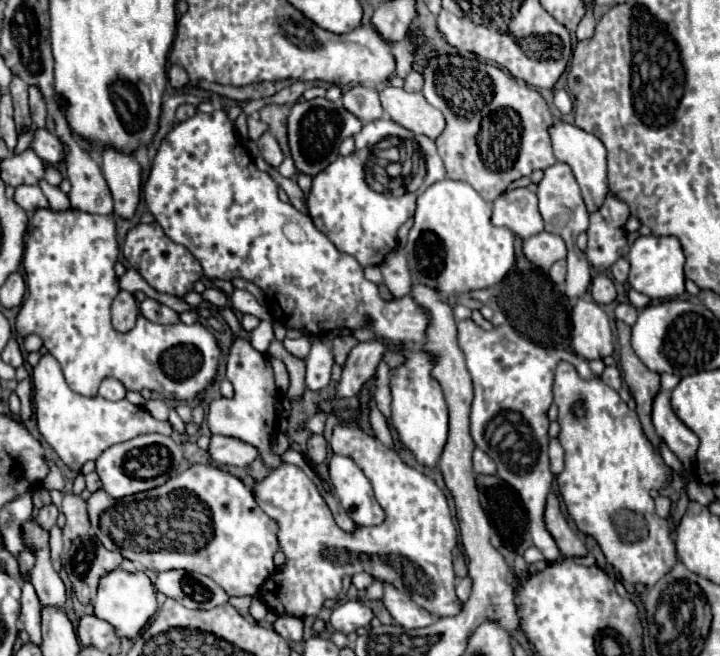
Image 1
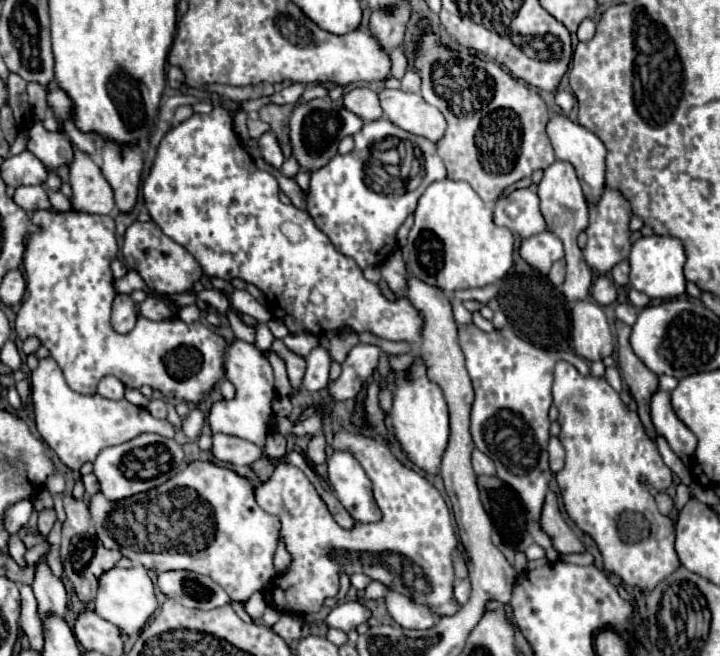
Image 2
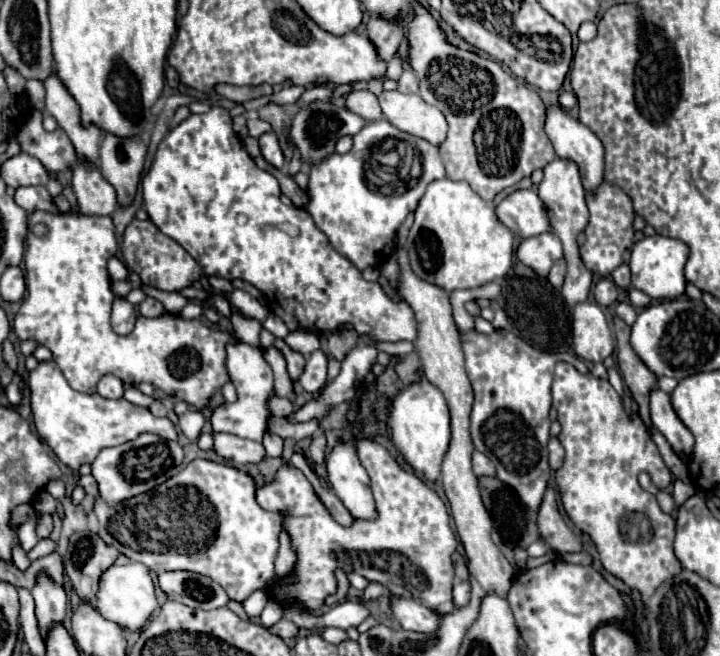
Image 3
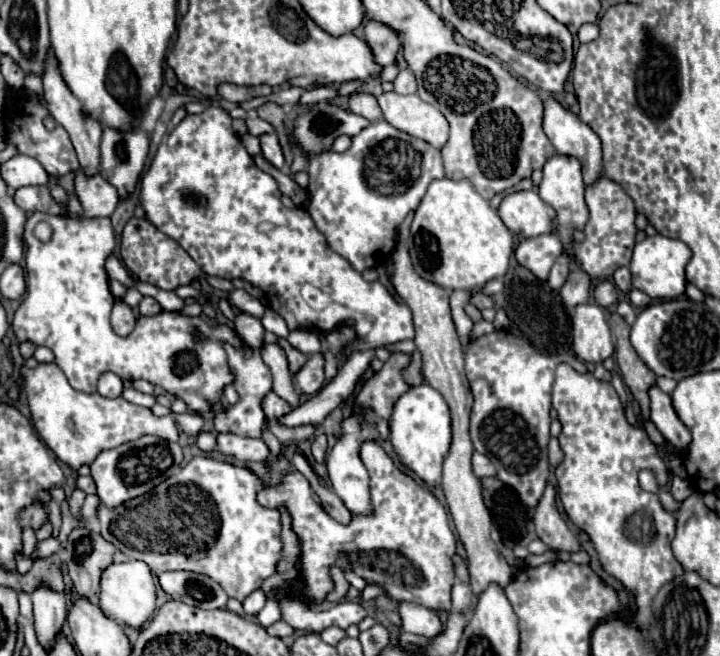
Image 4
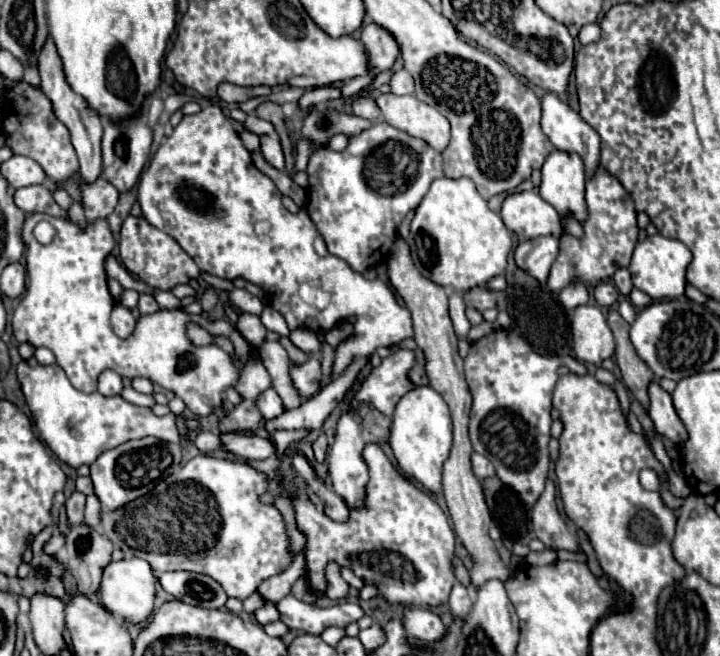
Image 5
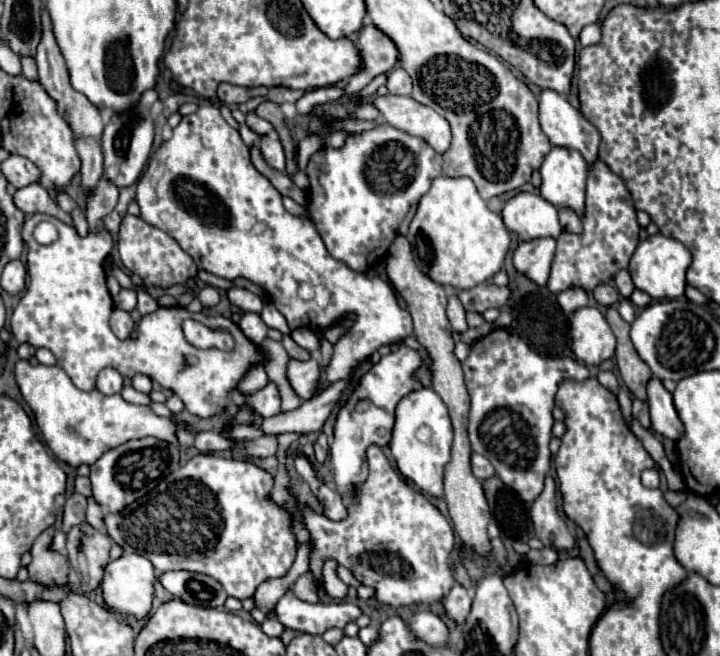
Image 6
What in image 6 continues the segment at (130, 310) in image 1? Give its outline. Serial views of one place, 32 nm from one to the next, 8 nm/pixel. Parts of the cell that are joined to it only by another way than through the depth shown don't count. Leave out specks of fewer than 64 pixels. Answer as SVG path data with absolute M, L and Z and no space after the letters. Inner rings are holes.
M114 310L112 316L110 316L110 328L116 334L116 338L126 340L130 336L130 332L134 330L134 320L132 320L132 316L128 312Z

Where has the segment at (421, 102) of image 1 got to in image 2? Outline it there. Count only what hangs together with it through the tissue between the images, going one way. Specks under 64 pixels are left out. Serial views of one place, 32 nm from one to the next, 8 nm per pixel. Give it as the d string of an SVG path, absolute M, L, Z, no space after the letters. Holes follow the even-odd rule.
M382 90L380 106L384 110L384 116L392 124L410 134L424 136L434 144L442 140L446 132L446 120L442 112L424 102L420 94L408 94L402 90Z

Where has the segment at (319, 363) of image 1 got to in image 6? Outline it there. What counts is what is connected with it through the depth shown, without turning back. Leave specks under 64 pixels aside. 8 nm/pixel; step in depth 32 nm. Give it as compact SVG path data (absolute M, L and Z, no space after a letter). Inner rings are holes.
M288 360L286 378L292 386L292 390L298 394L300 400L310 400L318 394L318 382L320 382L320 366L314 360Z

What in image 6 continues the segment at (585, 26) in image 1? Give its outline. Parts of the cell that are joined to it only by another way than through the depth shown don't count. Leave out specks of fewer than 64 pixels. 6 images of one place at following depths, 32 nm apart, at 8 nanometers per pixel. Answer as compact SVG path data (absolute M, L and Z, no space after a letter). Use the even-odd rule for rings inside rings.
M598 24L586 26L586 28L582 30L582 34L580 34L580 42L586 44L586 46L590 46L590 44L598 44L600 38L602 38L602 30L600 30Z

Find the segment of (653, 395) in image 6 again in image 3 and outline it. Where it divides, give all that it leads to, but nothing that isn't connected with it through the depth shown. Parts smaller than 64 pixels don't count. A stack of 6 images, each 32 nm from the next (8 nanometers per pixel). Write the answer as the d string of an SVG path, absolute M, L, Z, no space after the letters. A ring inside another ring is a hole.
M654 388L650 392L650 412L652 412L652 424L666 436L672 450L684 462L688 462L694 438L692 438L692 432L676 416L676 412L672 408L672 402L670 402L670 394L662 392L660 388Z

